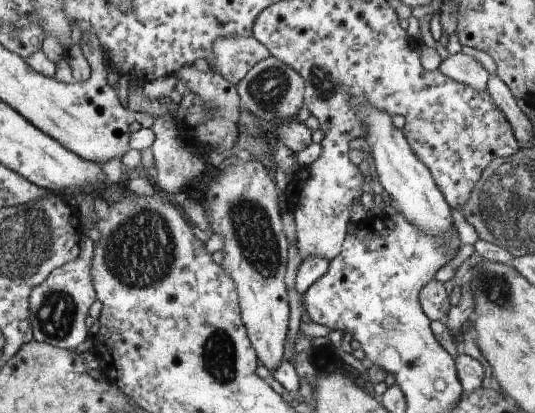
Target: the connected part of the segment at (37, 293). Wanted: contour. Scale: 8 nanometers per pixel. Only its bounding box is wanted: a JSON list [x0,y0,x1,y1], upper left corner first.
[30,234,95,350]

